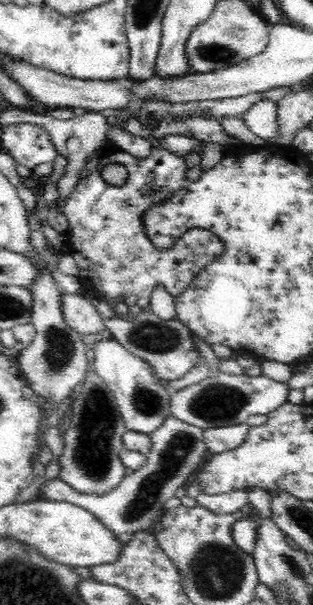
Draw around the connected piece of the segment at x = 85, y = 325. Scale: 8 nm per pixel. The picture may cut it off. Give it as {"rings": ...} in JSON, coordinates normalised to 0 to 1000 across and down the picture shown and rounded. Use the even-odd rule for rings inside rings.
{"rings":[[[204,486],[198,519],[220,542],[262,557],[326,552],[342,544],[310,507],[275,489]]]}

